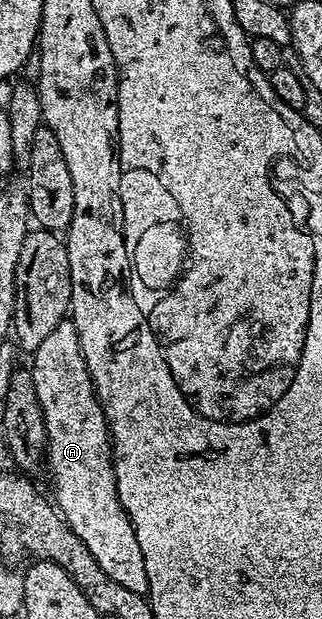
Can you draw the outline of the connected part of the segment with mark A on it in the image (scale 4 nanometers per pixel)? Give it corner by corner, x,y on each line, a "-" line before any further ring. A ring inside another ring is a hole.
70,319
57,323
57,327
53,327
53,331
45,338
45,343
37,347
32,361
35,362
30,362
29,365
31,378
33,387
37,387
37,399
41,399
47,432
45,465
48,470
51,468
51,489
55,492
53,504
67,526
75,532
77,539
81,539
81,543
85,543
85,547
93,553
101,571
105,571
109,579
121,583
122,587
127,587
130,591
146,594
145,559
141,559
141,546
137,543
133,523
117,495
115,462
111,456
111,430
99,396
95,394
95,384
91,382
91,372
83,358
74,323

